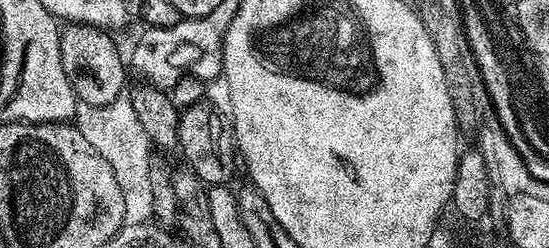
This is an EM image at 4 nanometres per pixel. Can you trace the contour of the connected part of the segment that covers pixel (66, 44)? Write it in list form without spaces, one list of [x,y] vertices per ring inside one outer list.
[[[65,23],[60,30],[60,49],[62,50],[62,70],[66,70],[66,78],[70,78],[70,86],[74,90],[76,99],[82,103],[88,103],[92,107],[105,107],[114,103],[120,92],[125,91],[124,68],[126,72],[126,60],[120,57],[116,44],[111,40],[109,33],[103,28],[95,28],[89,24]]]

